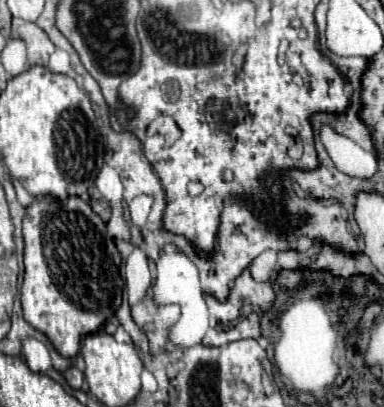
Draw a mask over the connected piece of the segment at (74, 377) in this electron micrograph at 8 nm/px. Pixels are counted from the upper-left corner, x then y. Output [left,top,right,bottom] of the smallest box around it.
[63,366,83,388]

